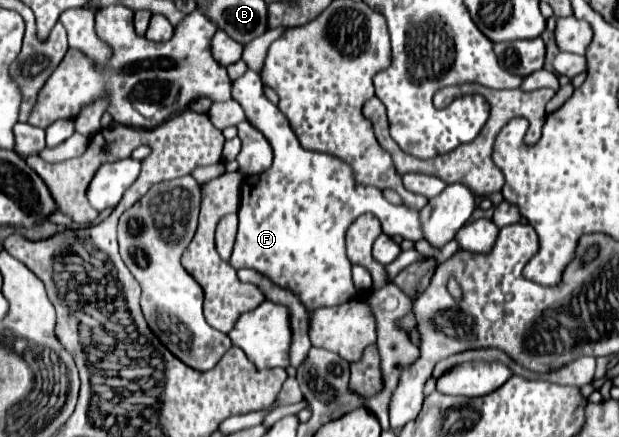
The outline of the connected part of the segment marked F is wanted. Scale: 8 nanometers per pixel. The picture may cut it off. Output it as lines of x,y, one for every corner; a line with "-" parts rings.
248,69
234,81
232,97
242,105
248,121
262,131
274,151
270,169
262,175
246,177
240,187
240,225
230,257
234,269
248,267
264,273
276,285
292,289
308,311
314,311
356,297
344,237
360,215
374,213
390,237
424,239
418,209
388,203
380,189
356,183
348,163
328,153
304,149
290,129
288,119
264,97
264,85
256,71

